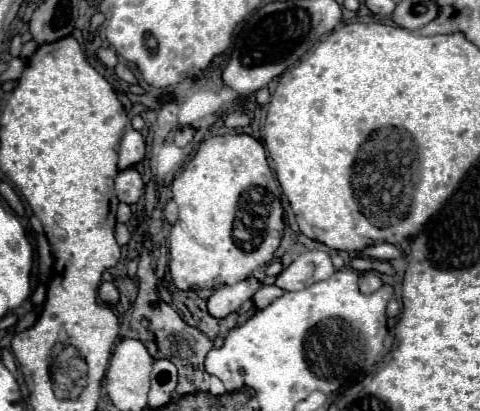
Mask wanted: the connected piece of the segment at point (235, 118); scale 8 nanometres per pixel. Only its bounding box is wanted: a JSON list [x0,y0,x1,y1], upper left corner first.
[225,112,249,128]

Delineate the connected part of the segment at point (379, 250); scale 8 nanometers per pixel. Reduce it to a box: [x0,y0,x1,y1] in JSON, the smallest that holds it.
[363,244,401,262]

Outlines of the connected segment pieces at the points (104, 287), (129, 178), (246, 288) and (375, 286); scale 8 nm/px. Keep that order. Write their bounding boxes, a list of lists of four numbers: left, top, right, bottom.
[[99,282,119,306],[115,168,143,204],[207,276,261,318],[359,272,381,294]]

